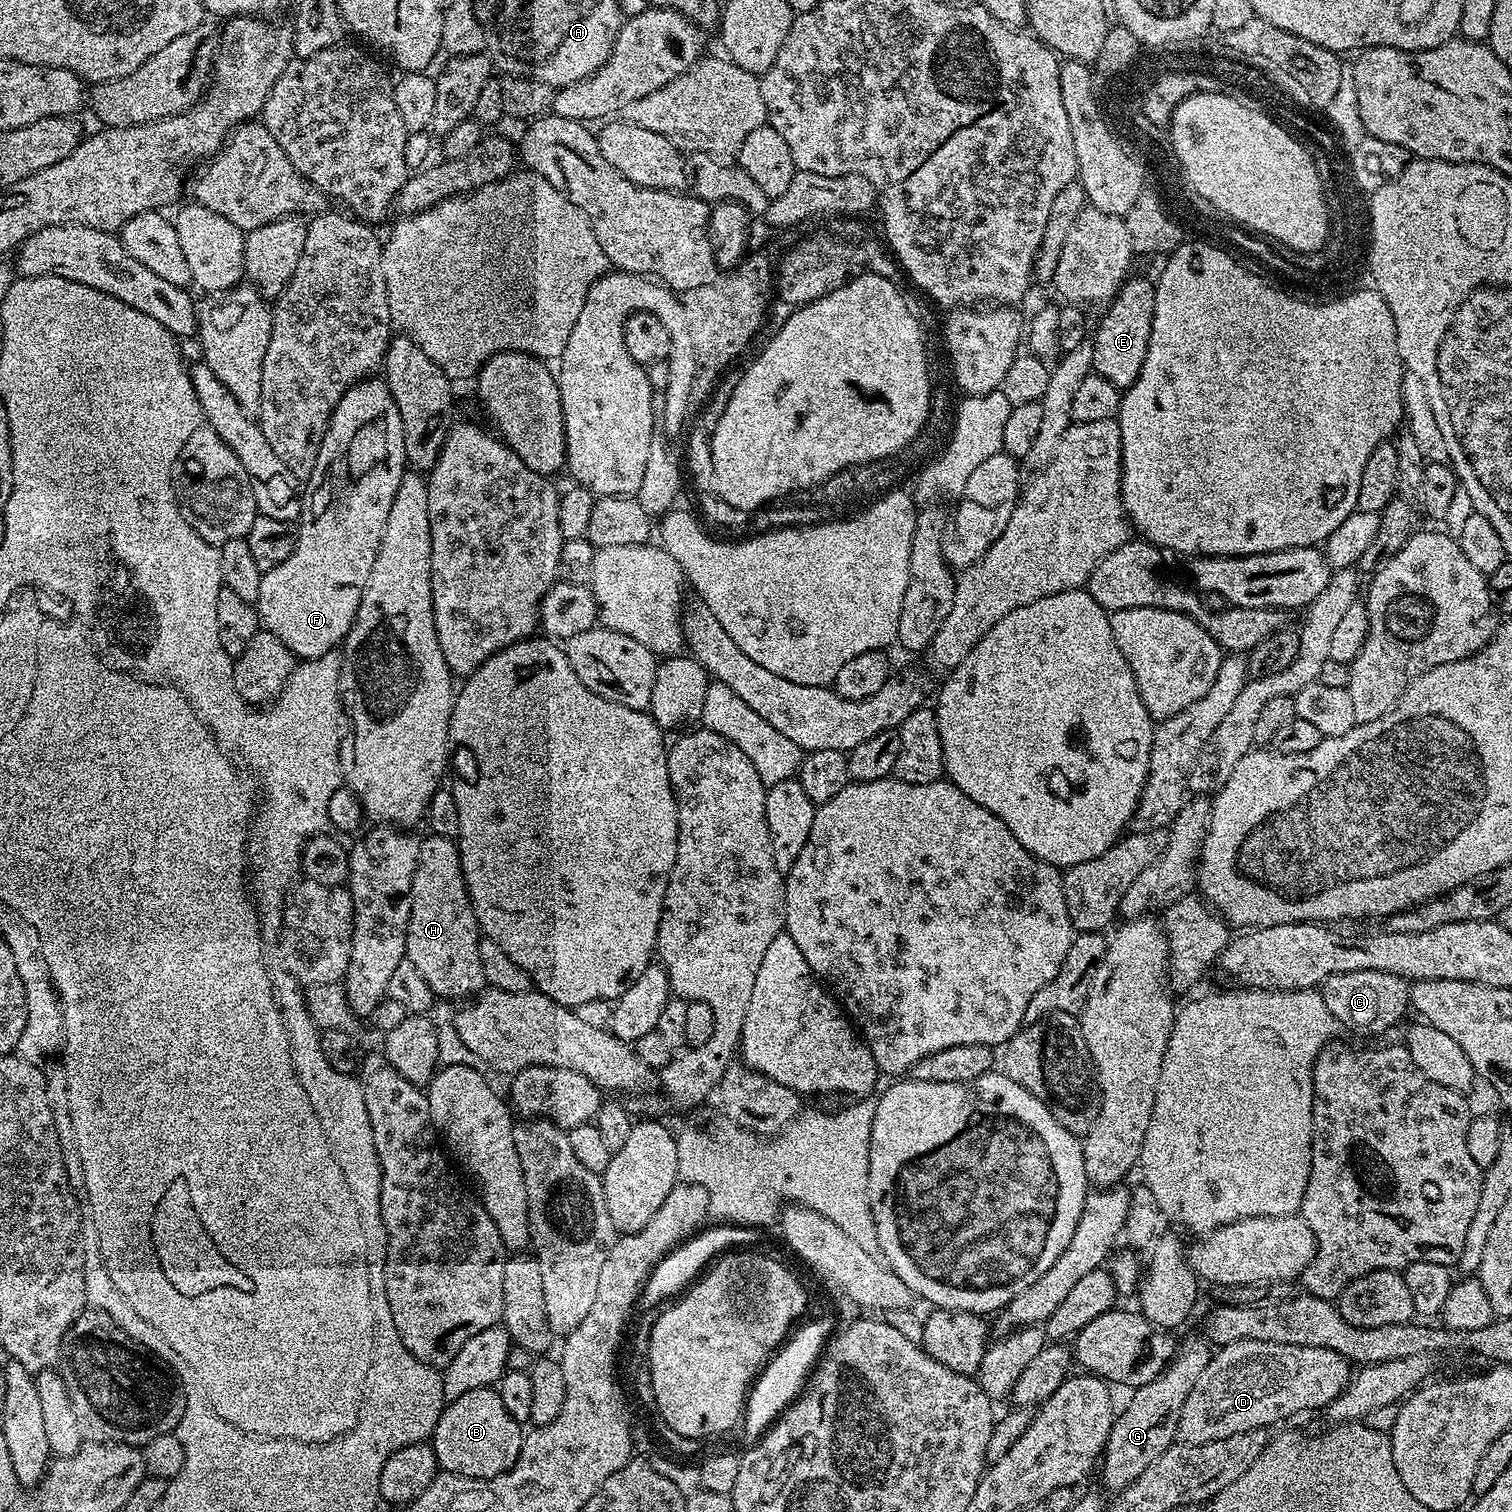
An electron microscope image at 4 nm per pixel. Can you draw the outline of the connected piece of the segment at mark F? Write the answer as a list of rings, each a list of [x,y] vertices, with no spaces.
[[[365,378],[348,388],[346,394],[338,402],[338,406],[332,411],[328,429],[322,438],[322,446],[318,450],[316,465],[310,477],[310,484],[313,484],[316,489],[309,494],[308,501],[307,496],[303,501],[298,517],[300,529],[296,532],[296,545],[293,548],[291,545],[290,551],[285,555],[284,559],[279,564],[271,565],[260,578],[258,602],[255,607],[260,613],[263,627],[267,631],[273,632],[288,647],[293,657],[299,658],[301,661],[317,660],[322,654],[333,651],[352,629],[352,623],[362,598],[362,590],[366,586],[366,578],[370,578],[370,566],[374,566],[374,558],[378,554],[378,546],[382,542],[382,534],[386,526],[386,514],[390,514],[390,502],[394,502],[394,494],[398,494],[398,486],[402,482],[406,471],[405,454],[406,446],[404,445],[402,418],[398,414],[398,406],[383,379]]]

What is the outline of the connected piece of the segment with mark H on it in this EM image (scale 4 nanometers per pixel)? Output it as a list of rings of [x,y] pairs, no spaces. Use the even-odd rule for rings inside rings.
[[[431,834],[425,837],[420,840],[418,862],[414,870],[412,909],[408,919],[408,933],[404,939],[404,951],[407,960],[414,962],[416,972],[422,974],[422,978],[430,986],[433,997],[445,996],[448,1000],[464,1002],[479,996],[486,988],[480,957],[482,933],[476,922],[476,912],[472,909],[472,899],[468,897],[468,888],[464,885],[464,871],[457,841]]]

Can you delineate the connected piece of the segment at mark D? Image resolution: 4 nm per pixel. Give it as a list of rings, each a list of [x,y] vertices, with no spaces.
[[[1266,1344],[1259,1349],[1257,1356],[1248,1356],[1231,1368],[1224,1356],[1213,1355],[1202,1370],[1198,1382],[1194,1382],[1194,1390],[1190,1390],[1190,1398],[1182,1406],[1182,1414],[1178,1418],[1176,1440],[1182,1444],[1204,1444],[1207,1440],[1230,1438],[1239,1432],[1255,1428],[1271,1429],[1279,1420],[1288,1420],[1299,1412],[1312,1412],[1315,1408],[1327,1409],[1329,1404],[1344,1392],[1345,1383],[1352,1379],[1354,1372],[1350,1361],[1334,1349],[1318,1346]]]

